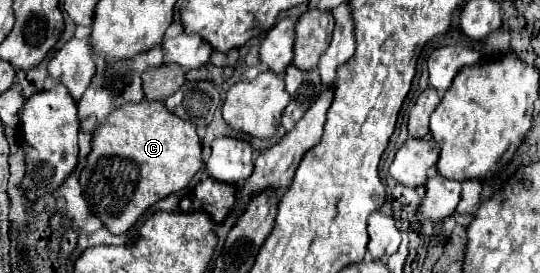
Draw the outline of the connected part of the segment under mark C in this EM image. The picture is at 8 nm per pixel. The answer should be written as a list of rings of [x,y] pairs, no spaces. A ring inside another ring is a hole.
[[[162,63],[160,67],[144,71],[142,83],[148,101],[120,105],[92,135],[92,151],[80,171],[80,185],[90,211],[100,217],[114,235],[128,233],[154,203],[182,191],[204,163],[196,125],[176,119],[176,115],[160,103],[176,93],[184,81],[186,69],[176,63]]]

